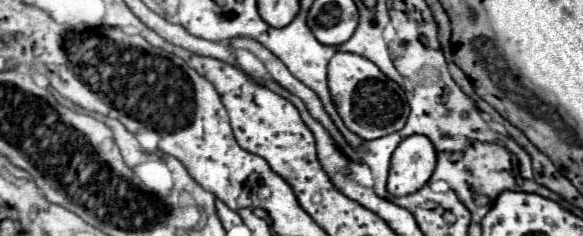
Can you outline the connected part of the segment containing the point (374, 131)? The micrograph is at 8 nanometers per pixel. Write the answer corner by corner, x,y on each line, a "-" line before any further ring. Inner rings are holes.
336,53
328,63
328,89
332,103
336,105
338,115
344,125
356,133
360,139
370,141
390,133
396,133
404,127
410,107
404,97
404,89
388,79
372,61
354,55
354,53

